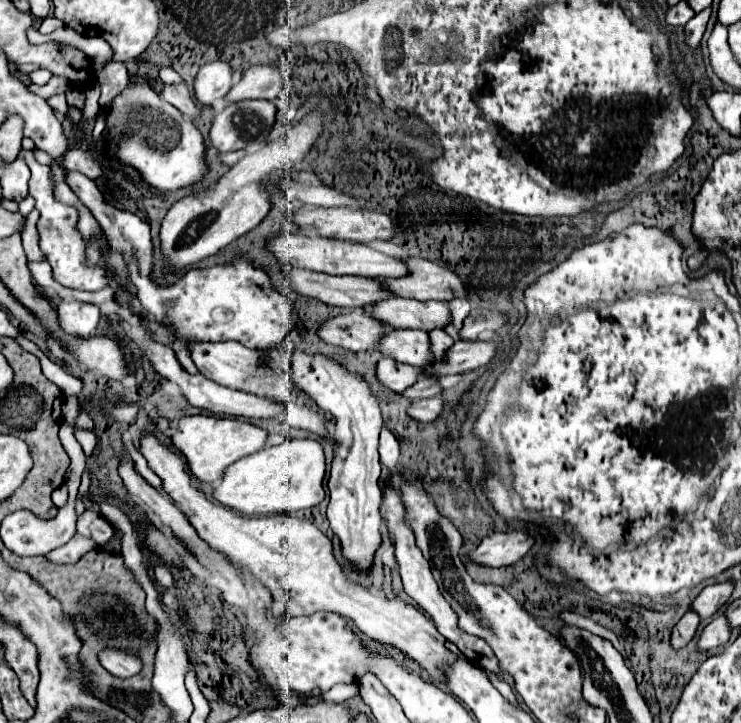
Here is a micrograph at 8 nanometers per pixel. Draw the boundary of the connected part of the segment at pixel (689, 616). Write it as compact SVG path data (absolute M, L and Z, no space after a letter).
M688 610L688 612L680 618L680 622L676 624L676 628L672 630L672 646L674 646L674 648L686 646L686 644L694 638L698 626L700 626L700 616L698 616L694 610Z

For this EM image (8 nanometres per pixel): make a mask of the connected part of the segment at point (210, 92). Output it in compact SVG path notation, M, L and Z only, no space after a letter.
M208 62L200 68L200 72L196 74L196 82L194 82L194 92L196 92L196 100L200 104L208 104L208 106L216 106L232 88L232 66L226 62Z

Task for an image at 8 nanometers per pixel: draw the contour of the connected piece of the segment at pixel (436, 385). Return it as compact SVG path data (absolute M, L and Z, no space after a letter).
M422 376L414 386L410 386L408 390L402 392L406 398L410 400L422 400L422 398L432 398L442 394L442 386L440 386L440 378L438 376Z

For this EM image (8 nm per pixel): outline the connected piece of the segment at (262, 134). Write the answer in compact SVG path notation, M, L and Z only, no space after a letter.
M242 100L228 104L214 118L210 140L220 152L246 148L252 142L264 142L276 124L276 104L270 100Z

